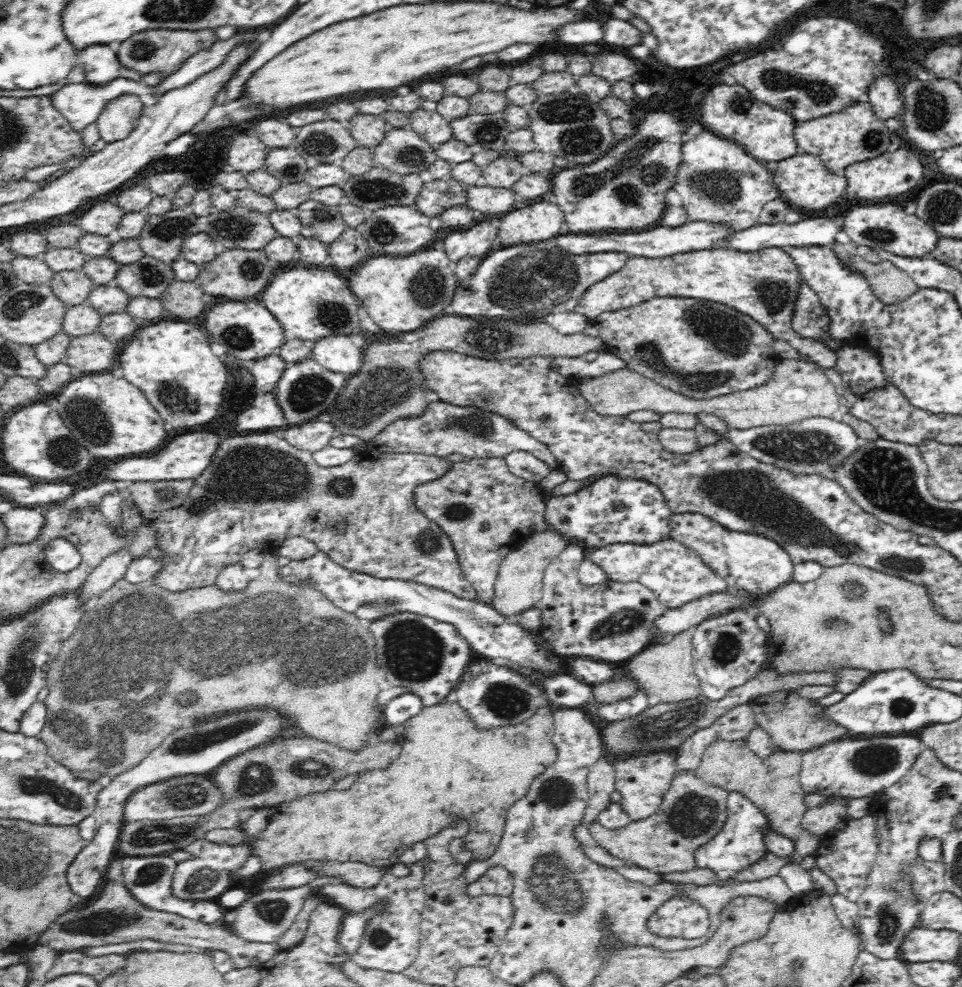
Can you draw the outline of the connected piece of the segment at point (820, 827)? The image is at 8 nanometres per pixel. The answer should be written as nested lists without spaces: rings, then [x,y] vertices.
[[[839,797],[838,800],[824,802],[816,808],[808,809],[804,813],[801,828],[816,836],[824,837],[847,819],[846,803],[845,797]]]

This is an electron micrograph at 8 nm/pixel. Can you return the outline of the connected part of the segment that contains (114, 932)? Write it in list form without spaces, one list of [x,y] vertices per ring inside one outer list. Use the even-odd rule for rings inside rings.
[[[121,876],[118,879],[106,880],[104,890],[92,902],[87,901],[78,908],[59,914],[50,924],[50,928],[38,937],[37,945],[64,952],[139,940],[188,945],[205,952],[224,950],[233,960],[236,969],[257,968],[284,951],[277,943],[247,942],[237,934],[225,930],[222,925],[214,927],[196,919],[148,908],[132,897]]]

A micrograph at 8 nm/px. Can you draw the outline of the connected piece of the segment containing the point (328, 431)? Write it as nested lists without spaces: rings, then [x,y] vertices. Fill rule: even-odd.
[[[312,420],[301,425],[286,426],[283,438],[299,450],[314,453],[329,445],[330,439],[339,434],[332,423]]]

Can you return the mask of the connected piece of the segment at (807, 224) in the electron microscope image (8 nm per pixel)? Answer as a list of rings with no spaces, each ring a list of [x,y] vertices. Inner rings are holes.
[[[812,218],[798,221],[794,224],[788,224],[785,222],[778,224],[762,224],[752,226],[752,228],[745,228],[744,230],[736,230],[732,236],[730,236],[730,242],[728,246],[736,252],[749,253],[762,250],[763,248],[784,248],[784,246],[830,246],[836,241],[837,232],[842,229],[842,222],[837,221],[832,223],[830,218]]]

